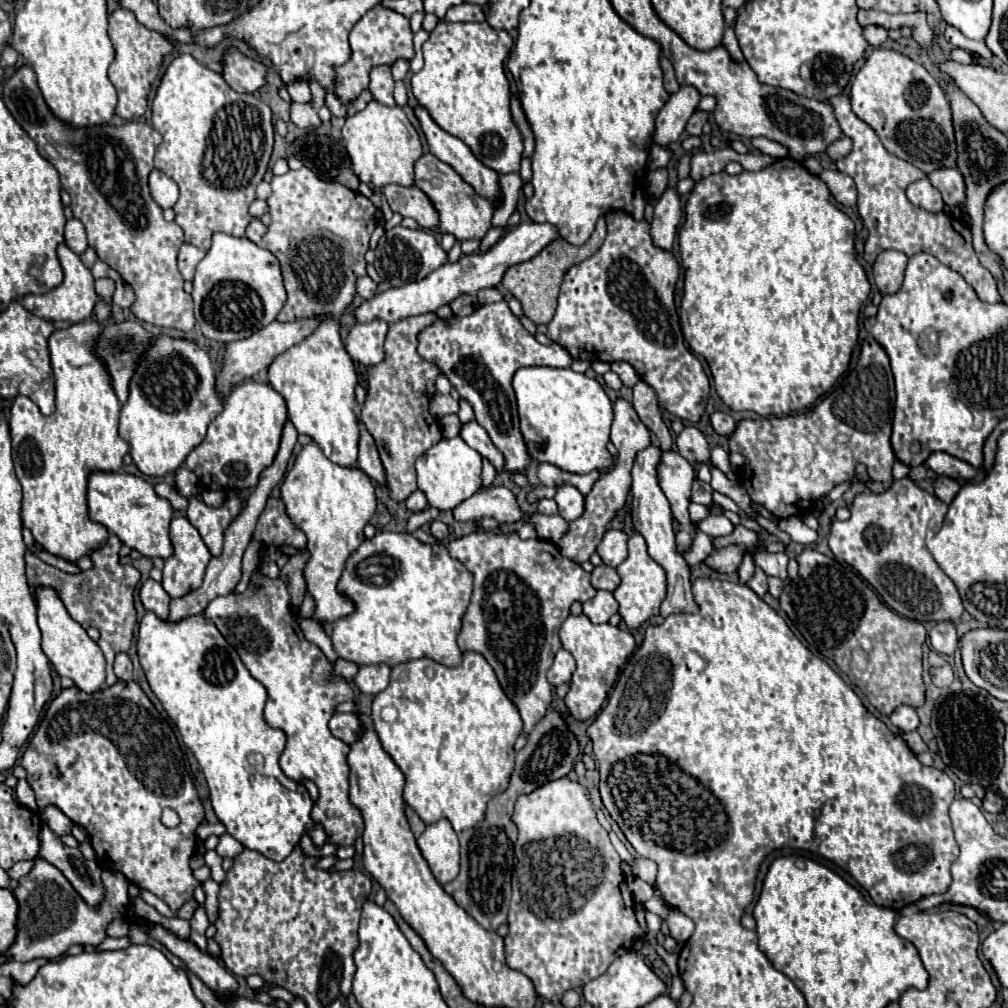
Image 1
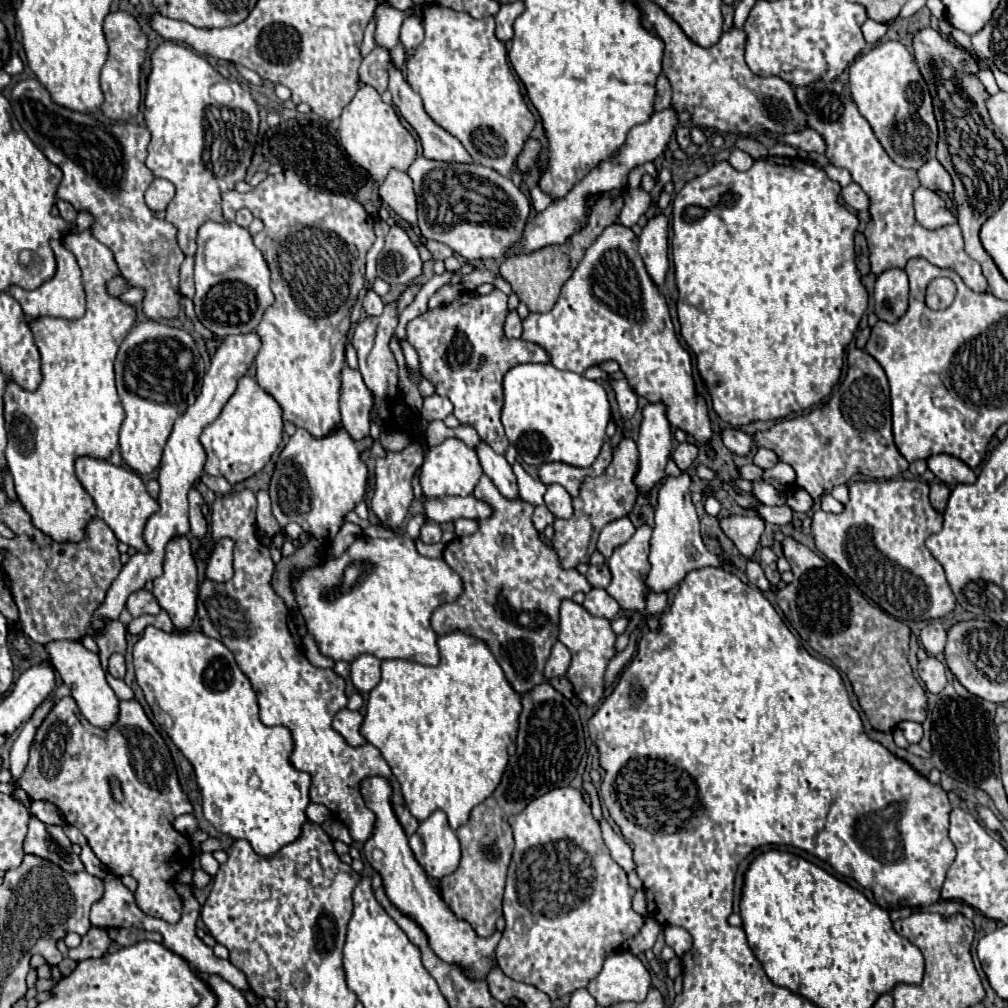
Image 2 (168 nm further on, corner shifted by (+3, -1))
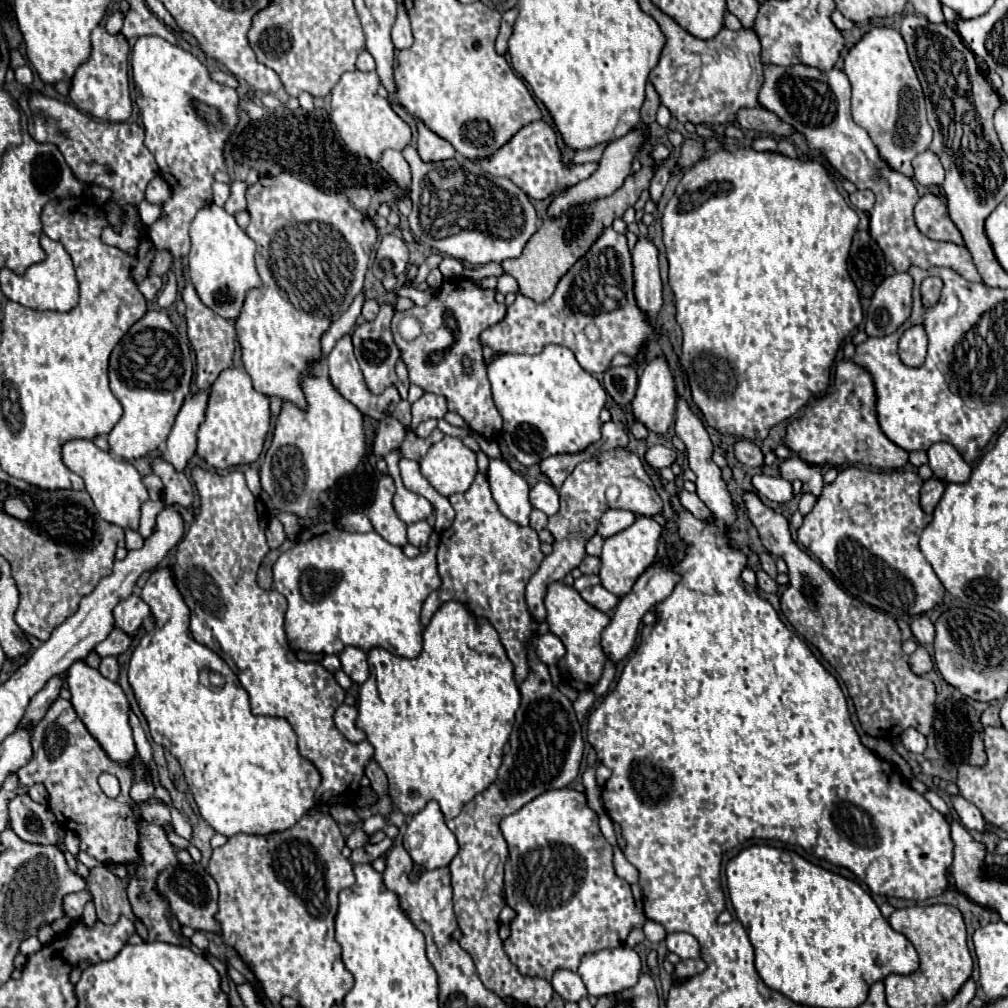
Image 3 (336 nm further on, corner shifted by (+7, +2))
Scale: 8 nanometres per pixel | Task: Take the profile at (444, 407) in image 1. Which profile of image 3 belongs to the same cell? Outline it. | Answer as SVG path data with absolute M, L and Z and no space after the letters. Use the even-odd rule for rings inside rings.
M424 393L414 405L412 405L412 421L410 421L410 429L414 431L422 421L434 417L434 419L442 419L446 415L446 399L434 393Z

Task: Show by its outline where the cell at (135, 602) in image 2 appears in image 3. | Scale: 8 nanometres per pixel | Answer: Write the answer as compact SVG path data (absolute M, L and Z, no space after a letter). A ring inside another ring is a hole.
M130 595L128 599L120 601L114 607L112 615L114 615L114 627L128 633L130 637L136 637L144 619L150 617L150 609L138 595Z

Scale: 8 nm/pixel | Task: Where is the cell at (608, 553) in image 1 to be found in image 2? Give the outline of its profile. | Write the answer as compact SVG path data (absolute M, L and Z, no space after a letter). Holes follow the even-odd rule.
M620 518L620 520L614 520L612 524L606 524L598 538L598 552L602 552L602 556L608 560L620 544L630 540L634 530L636 528L632 526L632 522L628 518Z

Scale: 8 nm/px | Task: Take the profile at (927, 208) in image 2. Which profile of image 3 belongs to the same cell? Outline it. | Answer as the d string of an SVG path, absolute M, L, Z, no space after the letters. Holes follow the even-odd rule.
M924 195L920 197L916 209L916 225L918 229L928 235L934 241L950 241L960 247L964 247L964 239L960 237L960 231L956 229L954 221L948 217L948 209L936 195Z

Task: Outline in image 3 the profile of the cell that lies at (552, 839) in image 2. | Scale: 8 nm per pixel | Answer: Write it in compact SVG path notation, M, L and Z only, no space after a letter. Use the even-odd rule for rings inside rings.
M568 787L546 791L516 813L504 817L500 829L510 847L504 895L506 903L516 911L516 917L510 923L512 933L510 939L504 941L504 949L520 973L552 979L556 969L576 971L584 955L620 947L626 943L632 927L644 925L646 917L636 909L630 885L614 873L612 847L600 833L598 815L588 807L586 793Z

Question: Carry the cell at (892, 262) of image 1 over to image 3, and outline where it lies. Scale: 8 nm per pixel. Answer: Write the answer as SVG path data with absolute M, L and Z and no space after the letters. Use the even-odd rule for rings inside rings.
M896 273L886 277L876 289L866 313L866 335L886 337L894 333L912 311L912 277Z

